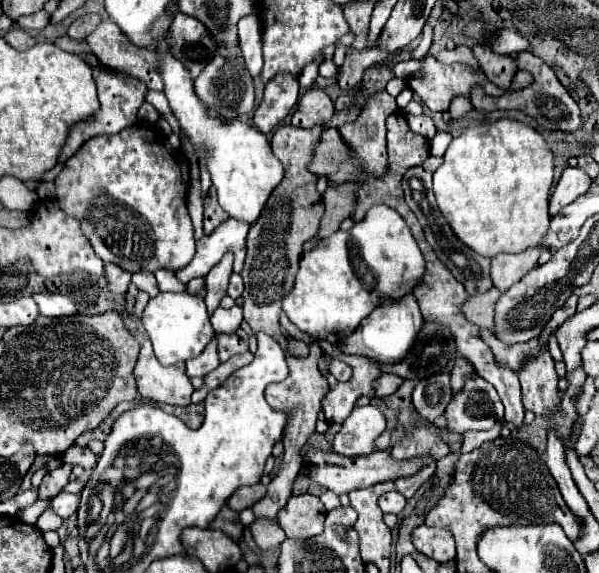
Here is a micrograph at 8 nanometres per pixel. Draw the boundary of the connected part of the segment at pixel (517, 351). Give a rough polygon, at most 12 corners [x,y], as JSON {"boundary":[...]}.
{"boundary":[[481,330],[497,362],[517,372],[527,356],[539,352],[539,340],[513,346],[501,344],[489,330]]}

